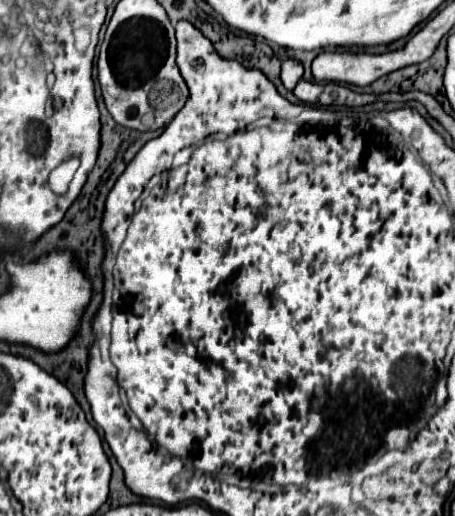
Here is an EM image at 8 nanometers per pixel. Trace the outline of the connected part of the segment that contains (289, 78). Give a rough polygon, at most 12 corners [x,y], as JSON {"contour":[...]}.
{"contour":[[285,60],[281,66],[281,82],[293,90],[303,76],[299,60]]}

